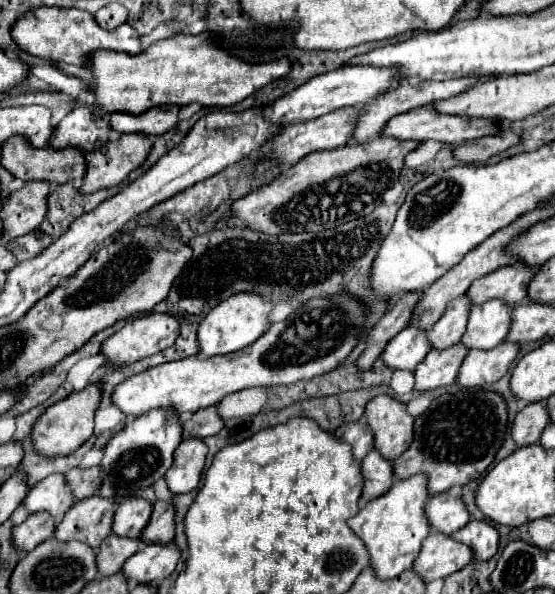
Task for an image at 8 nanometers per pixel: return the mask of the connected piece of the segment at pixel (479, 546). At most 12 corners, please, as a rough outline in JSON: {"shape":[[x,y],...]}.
{"shape":[[470,521],[452,539],[488,561],[498,551],[498,531],[486,521]]}

